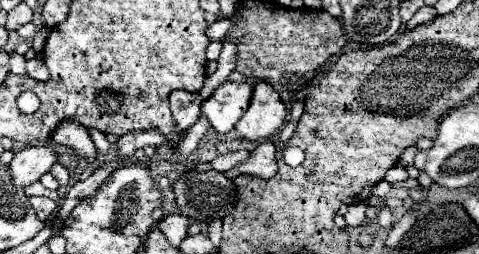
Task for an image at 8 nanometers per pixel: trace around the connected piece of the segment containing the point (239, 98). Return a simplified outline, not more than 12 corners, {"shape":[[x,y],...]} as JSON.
{"shape":[[224,83],[202,103],[214,131],[228,133],[248,109],[252,85]]}

